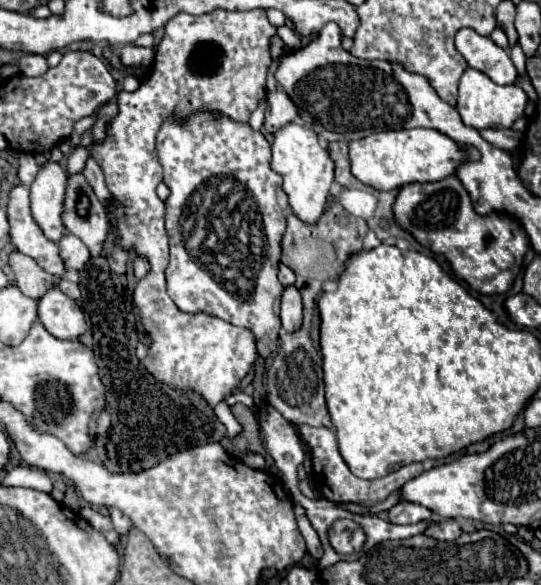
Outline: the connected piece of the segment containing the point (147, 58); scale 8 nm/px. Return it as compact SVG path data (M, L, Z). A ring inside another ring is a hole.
M127 44L121 50L121 62L123 62L123 66L129 66L129 68L135 68L141 64L151 64L153 62L153 50Z

